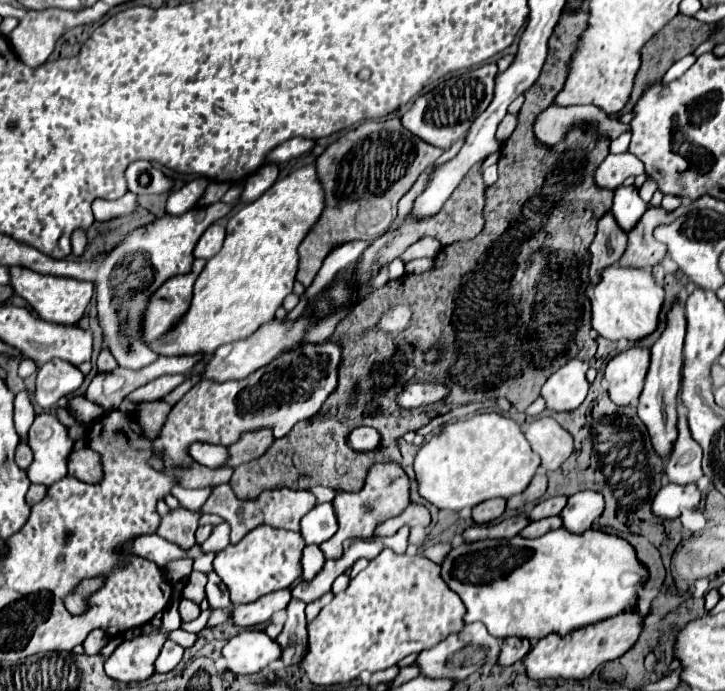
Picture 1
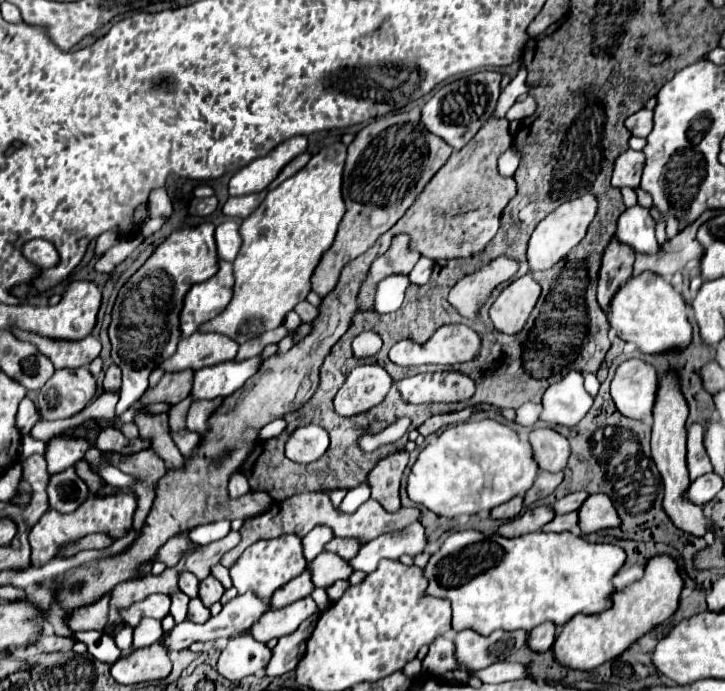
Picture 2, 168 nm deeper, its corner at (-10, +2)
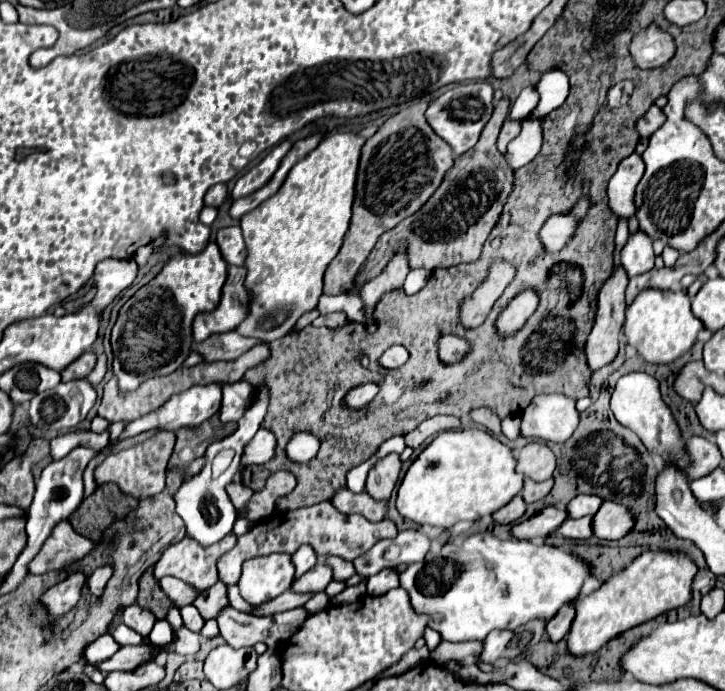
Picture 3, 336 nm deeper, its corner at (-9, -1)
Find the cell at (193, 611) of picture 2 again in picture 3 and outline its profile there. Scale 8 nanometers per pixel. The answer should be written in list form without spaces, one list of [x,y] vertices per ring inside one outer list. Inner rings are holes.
[[[193,604],[183,606],[183,608],[181,608],[181,616],[183,616],[185,626],[187,626],[191,632],[201,632],[205,620],[199,616],[199,612],[197,612],[197,608],[195,608]]]

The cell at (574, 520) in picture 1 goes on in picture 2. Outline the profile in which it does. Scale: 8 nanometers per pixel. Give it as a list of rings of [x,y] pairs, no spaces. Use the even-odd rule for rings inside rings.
[[[602,493],[590,495],[578,513],[580,513],[580,531],[584,535],[596,533],[602,529],[620,527],[620,517],[608,495],[602,495]]]

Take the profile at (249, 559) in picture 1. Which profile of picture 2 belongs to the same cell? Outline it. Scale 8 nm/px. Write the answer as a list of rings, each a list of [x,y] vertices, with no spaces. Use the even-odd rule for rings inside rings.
[[[282,535],[282,537],[276,537],[276,539],[258,541],[258,543],[250,545],[240,555],[236,565],[230,569],[230,577],[232,577],[234,587],[238,589],[240,595],[246,593],[246,591],[254,591],[258,597],[270,599],[276,589],[280,589],[290,579],[298,577],[304,569],[306,569],[306,559],[302,555],[302,541],[300,541],[300,537]]]

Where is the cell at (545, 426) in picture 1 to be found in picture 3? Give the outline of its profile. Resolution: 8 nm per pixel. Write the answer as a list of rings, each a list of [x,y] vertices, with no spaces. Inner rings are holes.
[[[529,442],[517,458],[517,472],[537,482],[551,478],[555,472],[555,466],[557,466],[557,458],[545,442]]]

